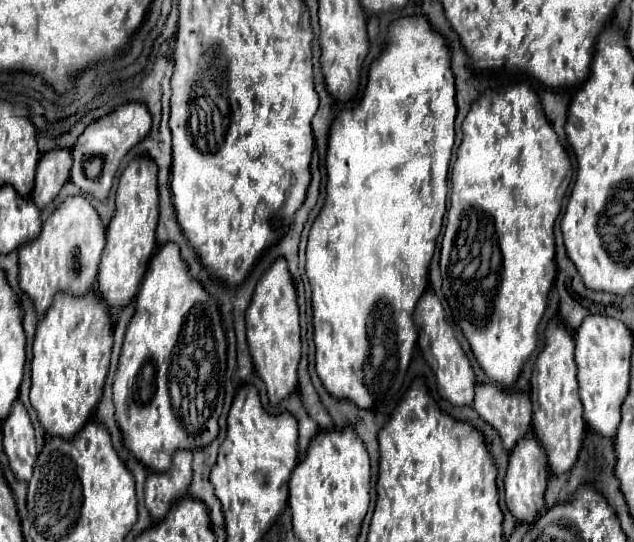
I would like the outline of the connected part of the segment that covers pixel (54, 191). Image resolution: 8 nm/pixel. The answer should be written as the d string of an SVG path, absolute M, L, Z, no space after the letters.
M55 149L41 157L37 165L35 187L31 193L31 199L39 209L45 209L59 195L61 187L69 181L69 171L71 171L69 149Z

